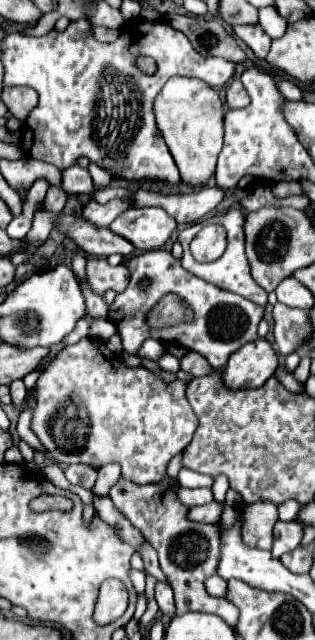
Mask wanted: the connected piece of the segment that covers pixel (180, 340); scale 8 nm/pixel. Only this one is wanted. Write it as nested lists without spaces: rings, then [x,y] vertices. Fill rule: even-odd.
[[[157,248],[133,256],[125,260],[123,266],[129,270],[129,286],[119,292],[109,306],[109,322],[117,326],[125,352],[137,354],[141,342],[153,338],[165,342],[167,346],[181,346],[199,352],[209,360],[213,368],[223,368],[235,350],[239,350],[247,342],[257,340],[257,324],[263,318],[263,308],[233,292],[225,292],[221,288],[215,288],[213,284],[207,284],[205,280],[199,280],[197,276],[191,276],[191,272],[181,266],[181,260],[175,258],[169,250]],[[167,292],[175,292],[187,304],[191,304],[195,312],[193,324],[177,324],[165,330],[151,330],[149,326],[145,326],[149,304],[157,304],[159,298]]]

